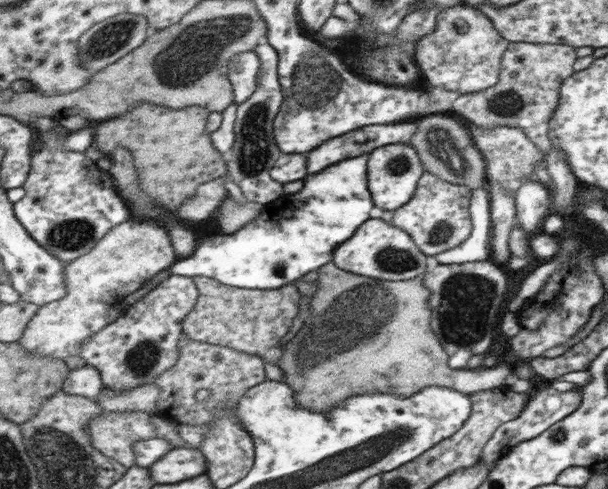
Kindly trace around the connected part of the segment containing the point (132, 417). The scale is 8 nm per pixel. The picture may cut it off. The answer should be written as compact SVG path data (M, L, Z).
M142 411L108 412L89 424L93 447L120 461L127 469L135 464L133 442L156 437L156 423Z

